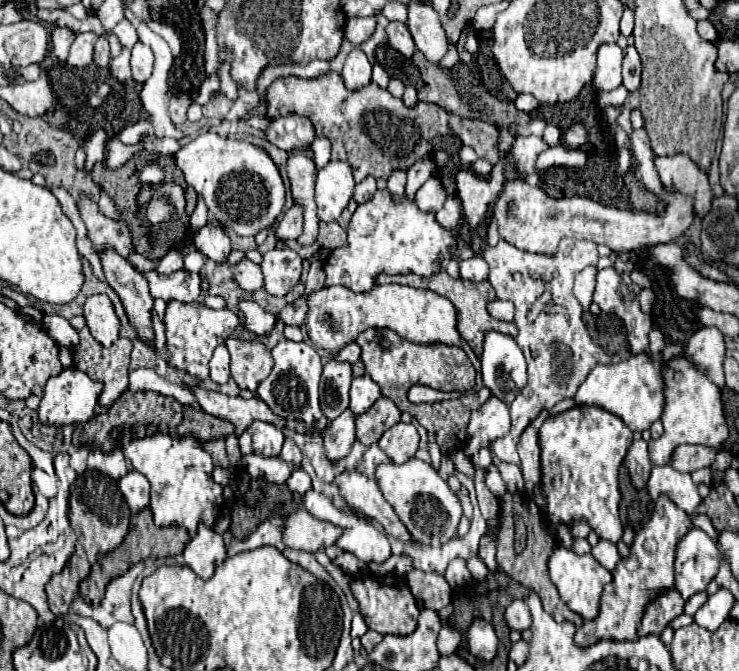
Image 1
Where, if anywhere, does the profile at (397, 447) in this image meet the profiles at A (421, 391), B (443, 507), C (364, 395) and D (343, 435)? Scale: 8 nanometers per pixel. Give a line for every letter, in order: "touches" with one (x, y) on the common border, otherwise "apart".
A: apart
B: touches (402, 462)
C: apart
D: apart

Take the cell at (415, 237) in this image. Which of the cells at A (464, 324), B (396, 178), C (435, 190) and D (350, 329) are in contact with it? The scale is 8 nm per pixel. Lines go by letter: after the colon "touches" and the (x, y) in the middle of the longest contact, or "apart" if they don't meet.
A: touches (434, 274)
B: touches (393, 195)
C: touches (421, 210)
D: touches (350, 288)

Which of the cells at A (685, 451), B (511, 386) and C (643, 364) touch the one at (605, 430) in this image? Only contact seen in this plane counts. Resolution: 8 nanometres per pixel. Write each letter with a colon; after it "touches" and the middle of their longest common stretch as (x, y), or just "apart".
A: apart
B: apart
C: touches (609, 412)

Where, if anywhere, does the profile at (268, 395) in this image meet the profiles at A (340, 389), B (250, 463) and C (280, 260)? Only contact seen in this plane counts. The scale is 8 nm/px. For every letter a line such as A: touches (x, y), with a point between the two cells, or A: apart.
A: touches (321, 410)
B: apart
C: apart

